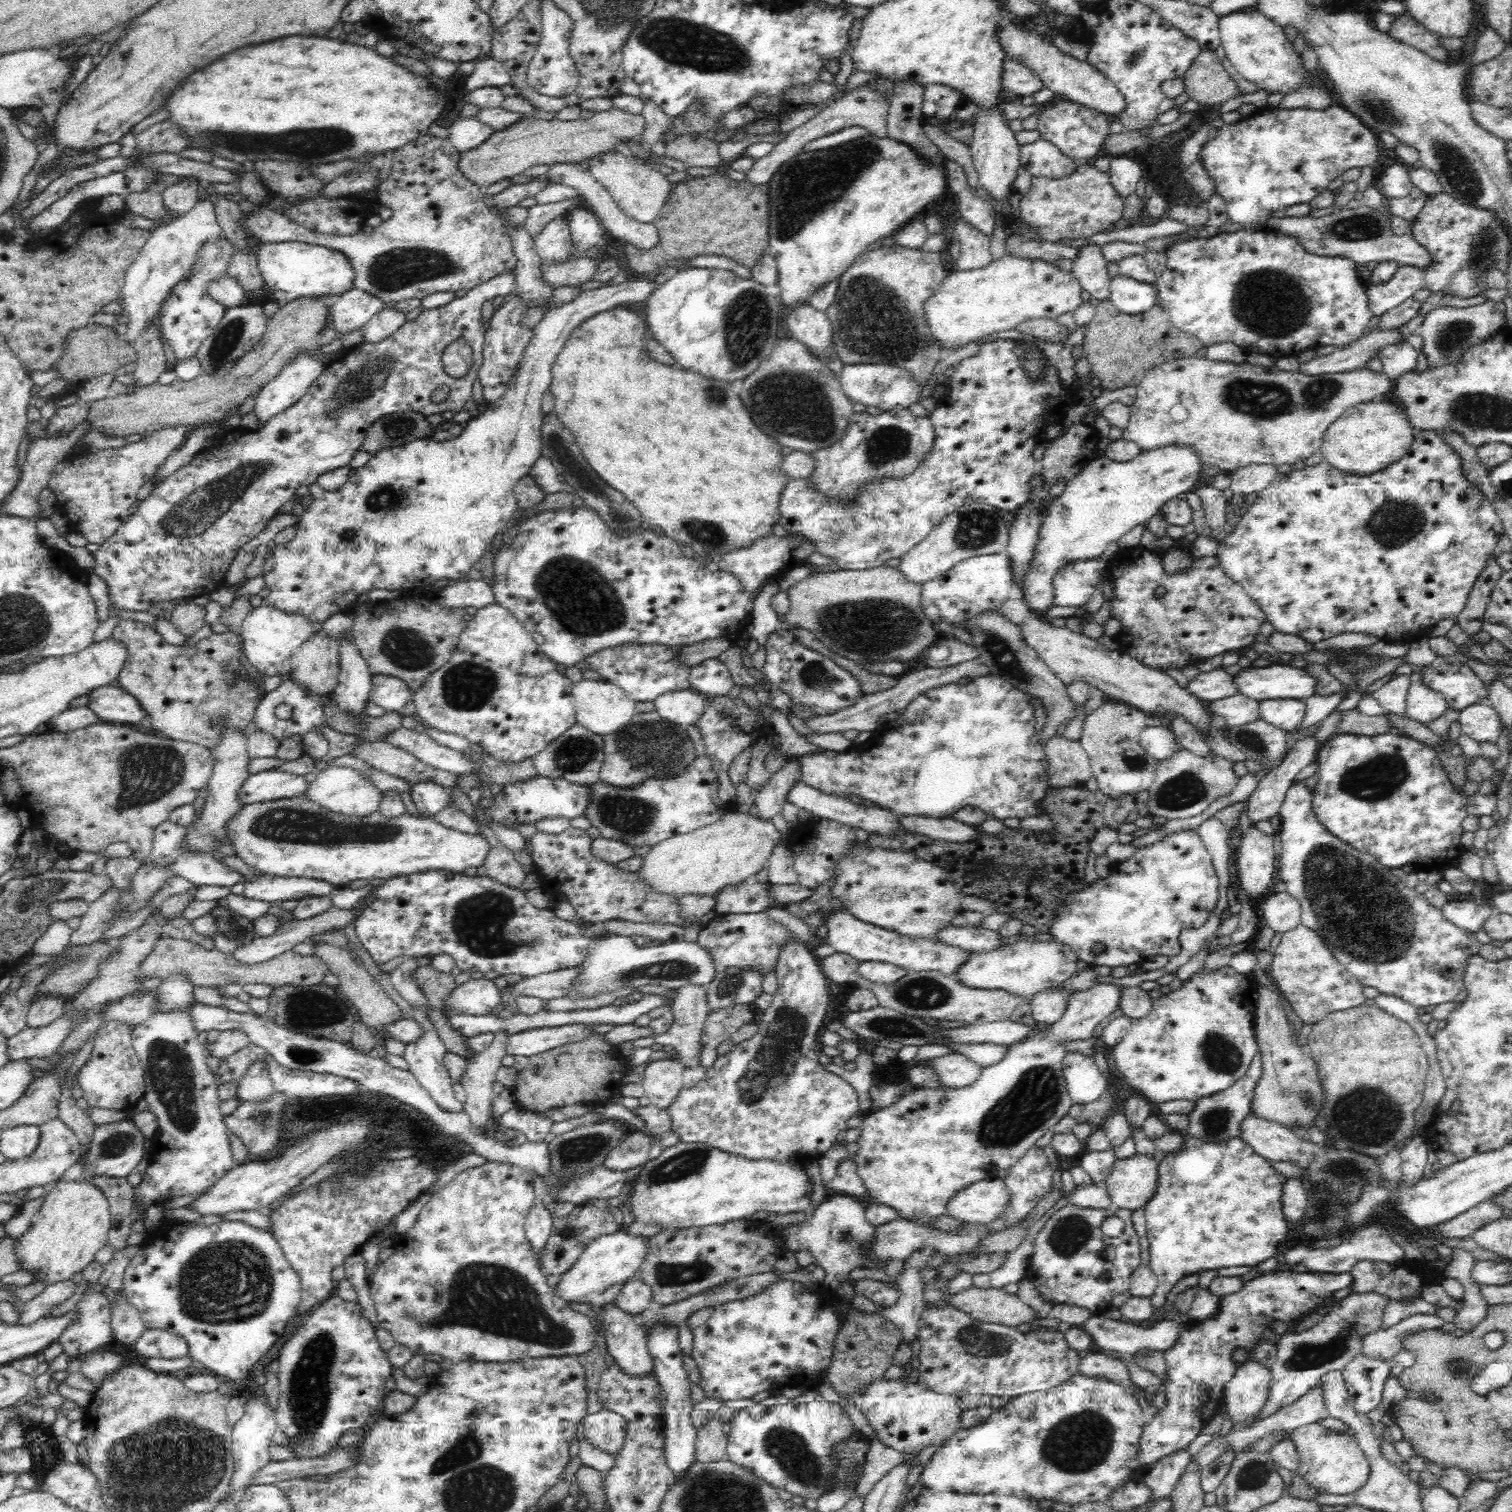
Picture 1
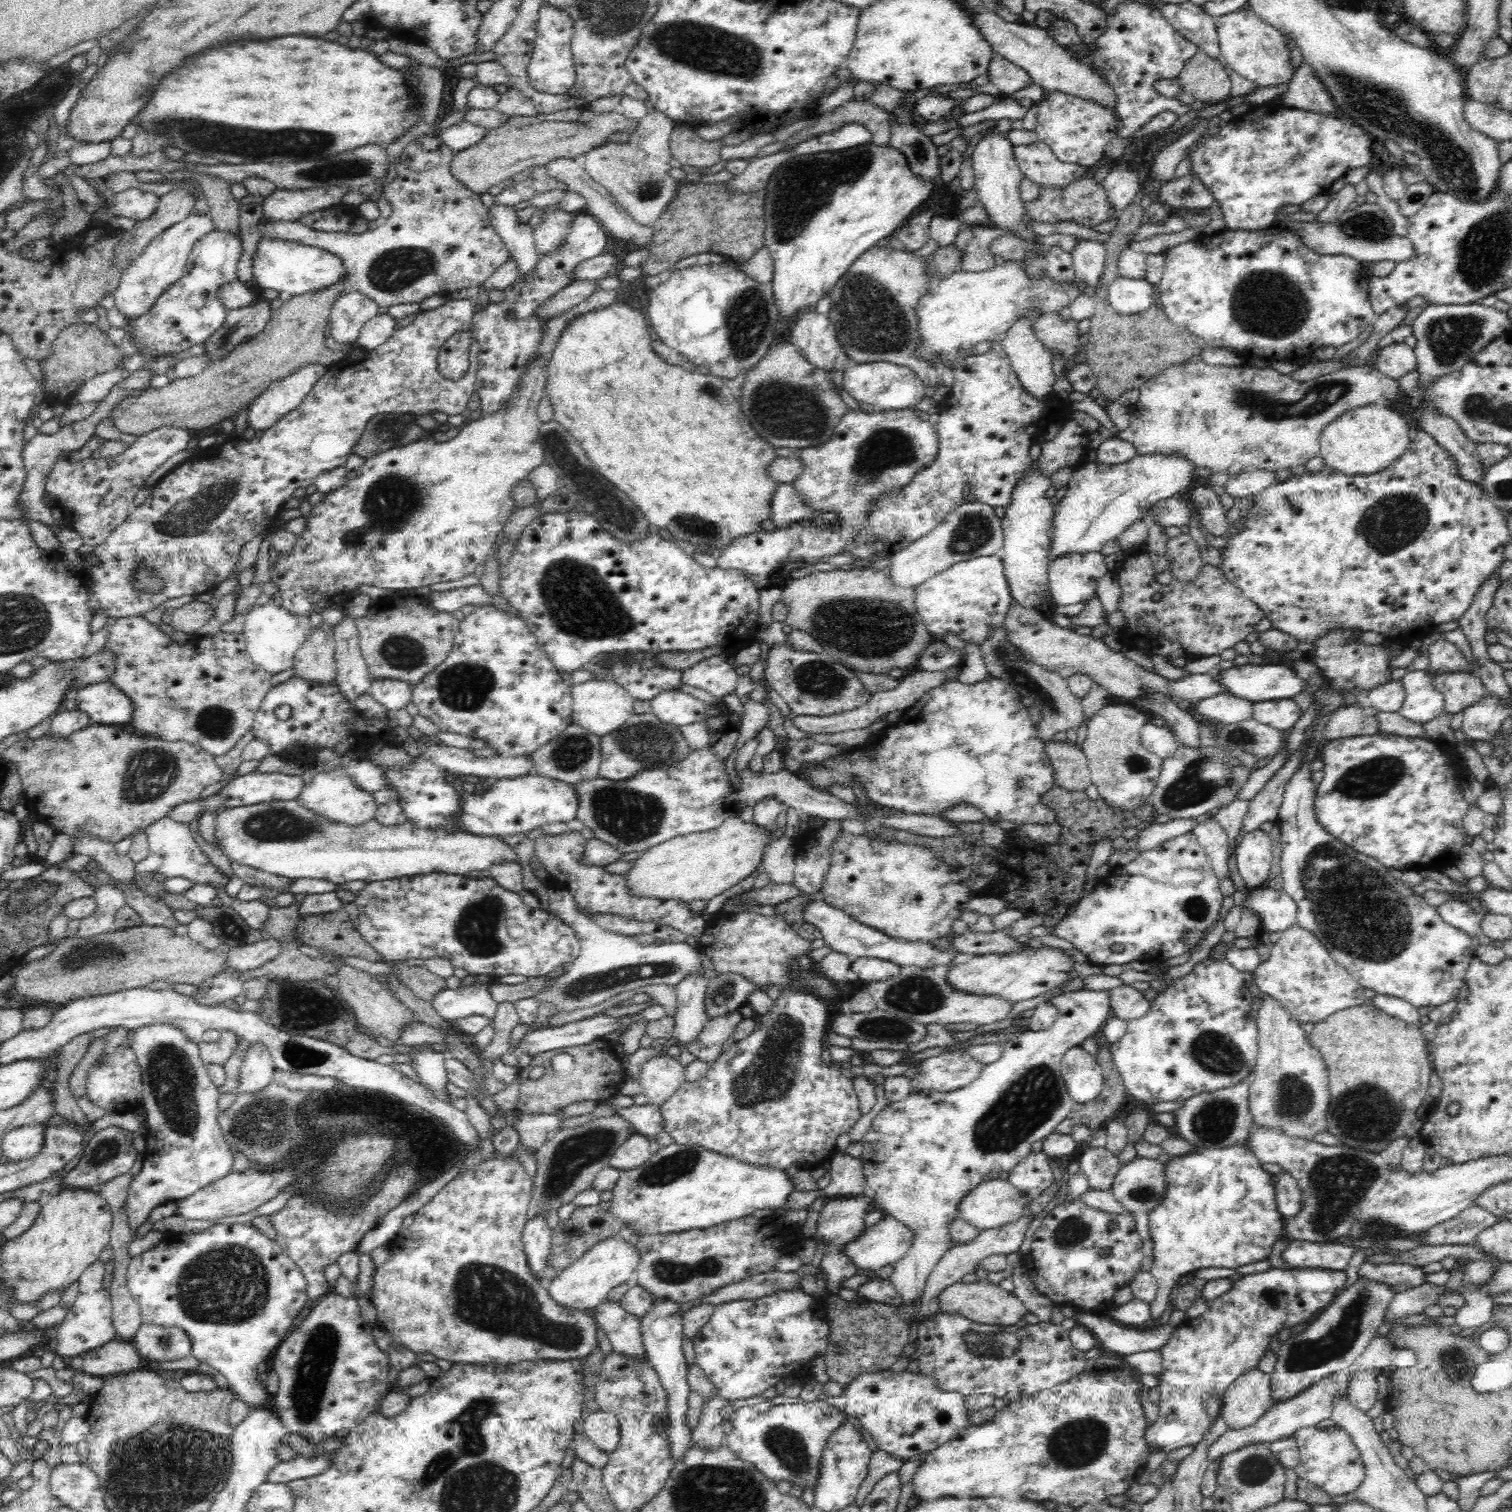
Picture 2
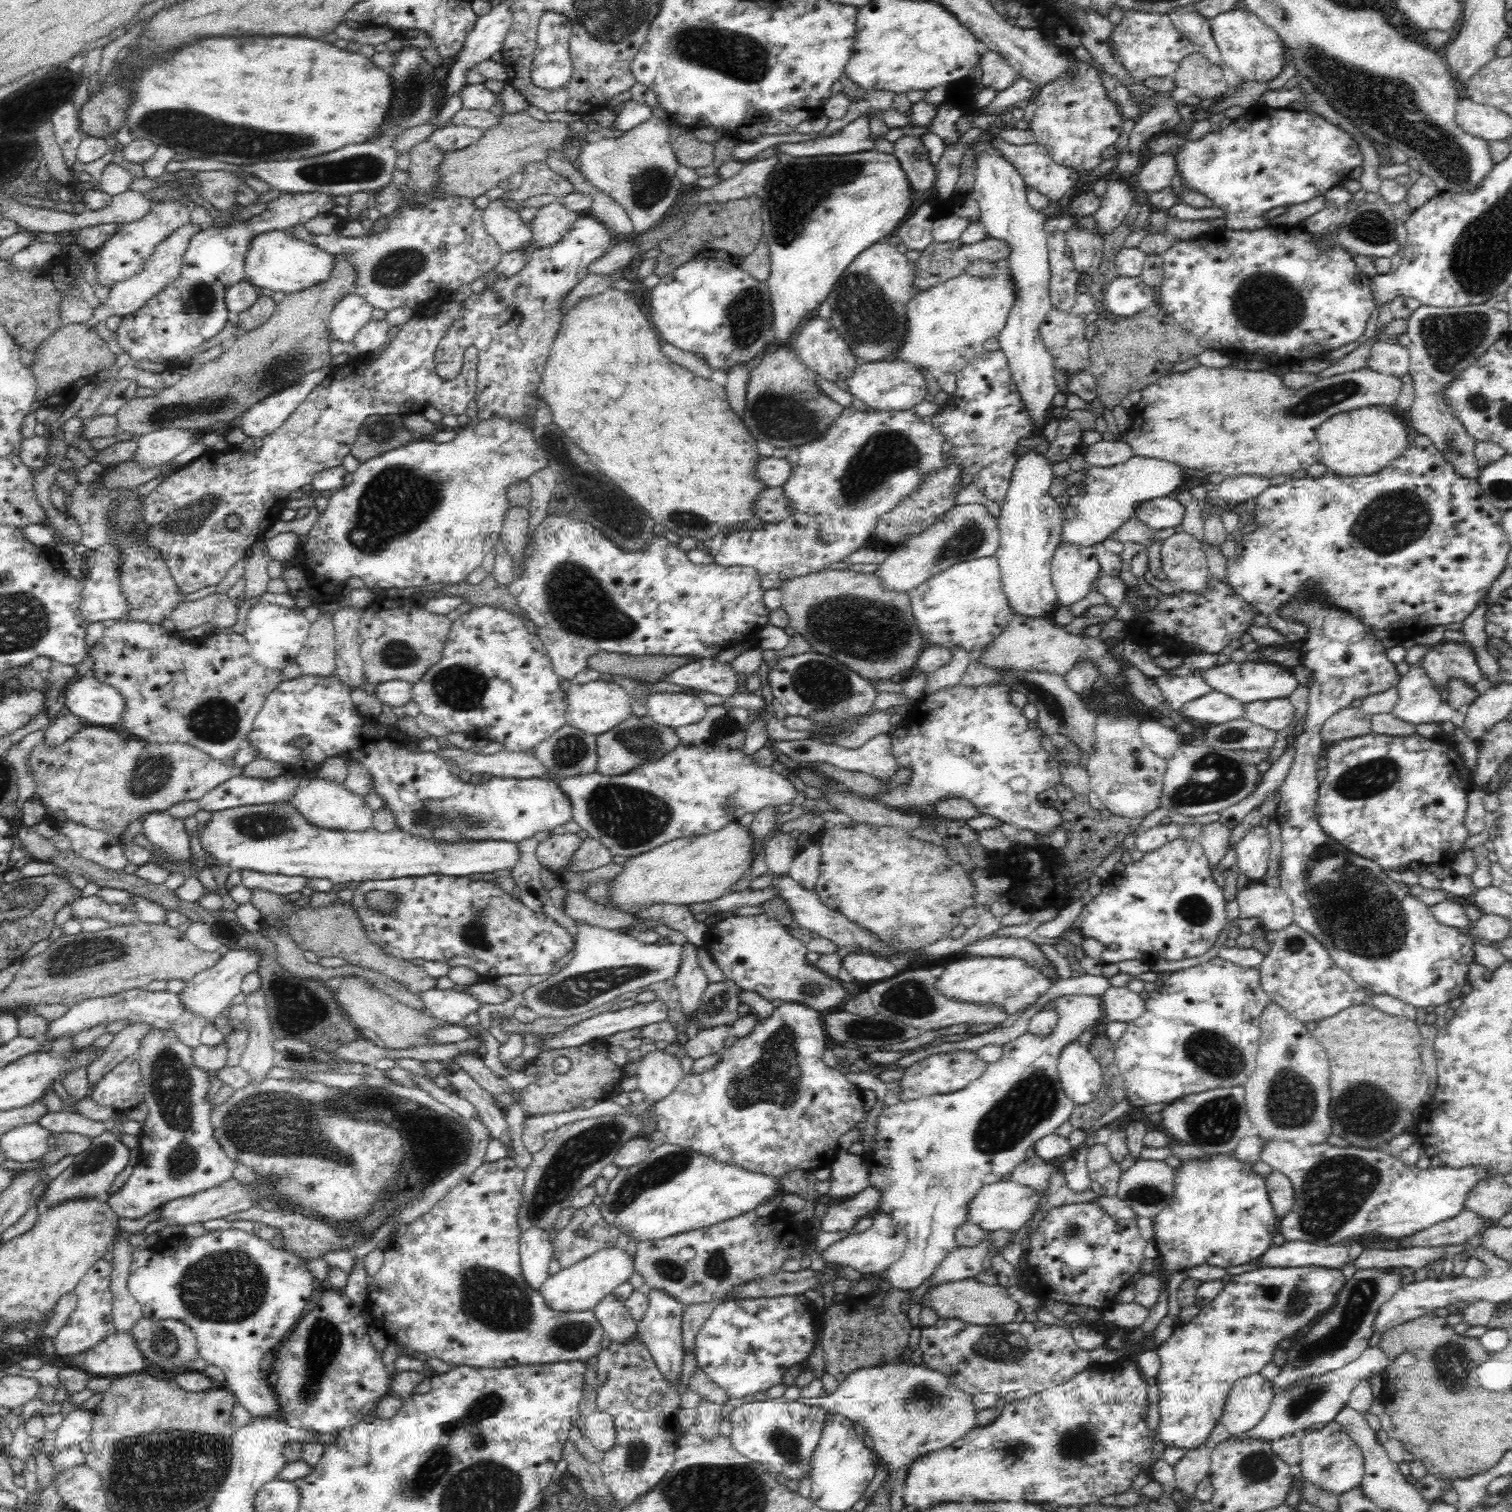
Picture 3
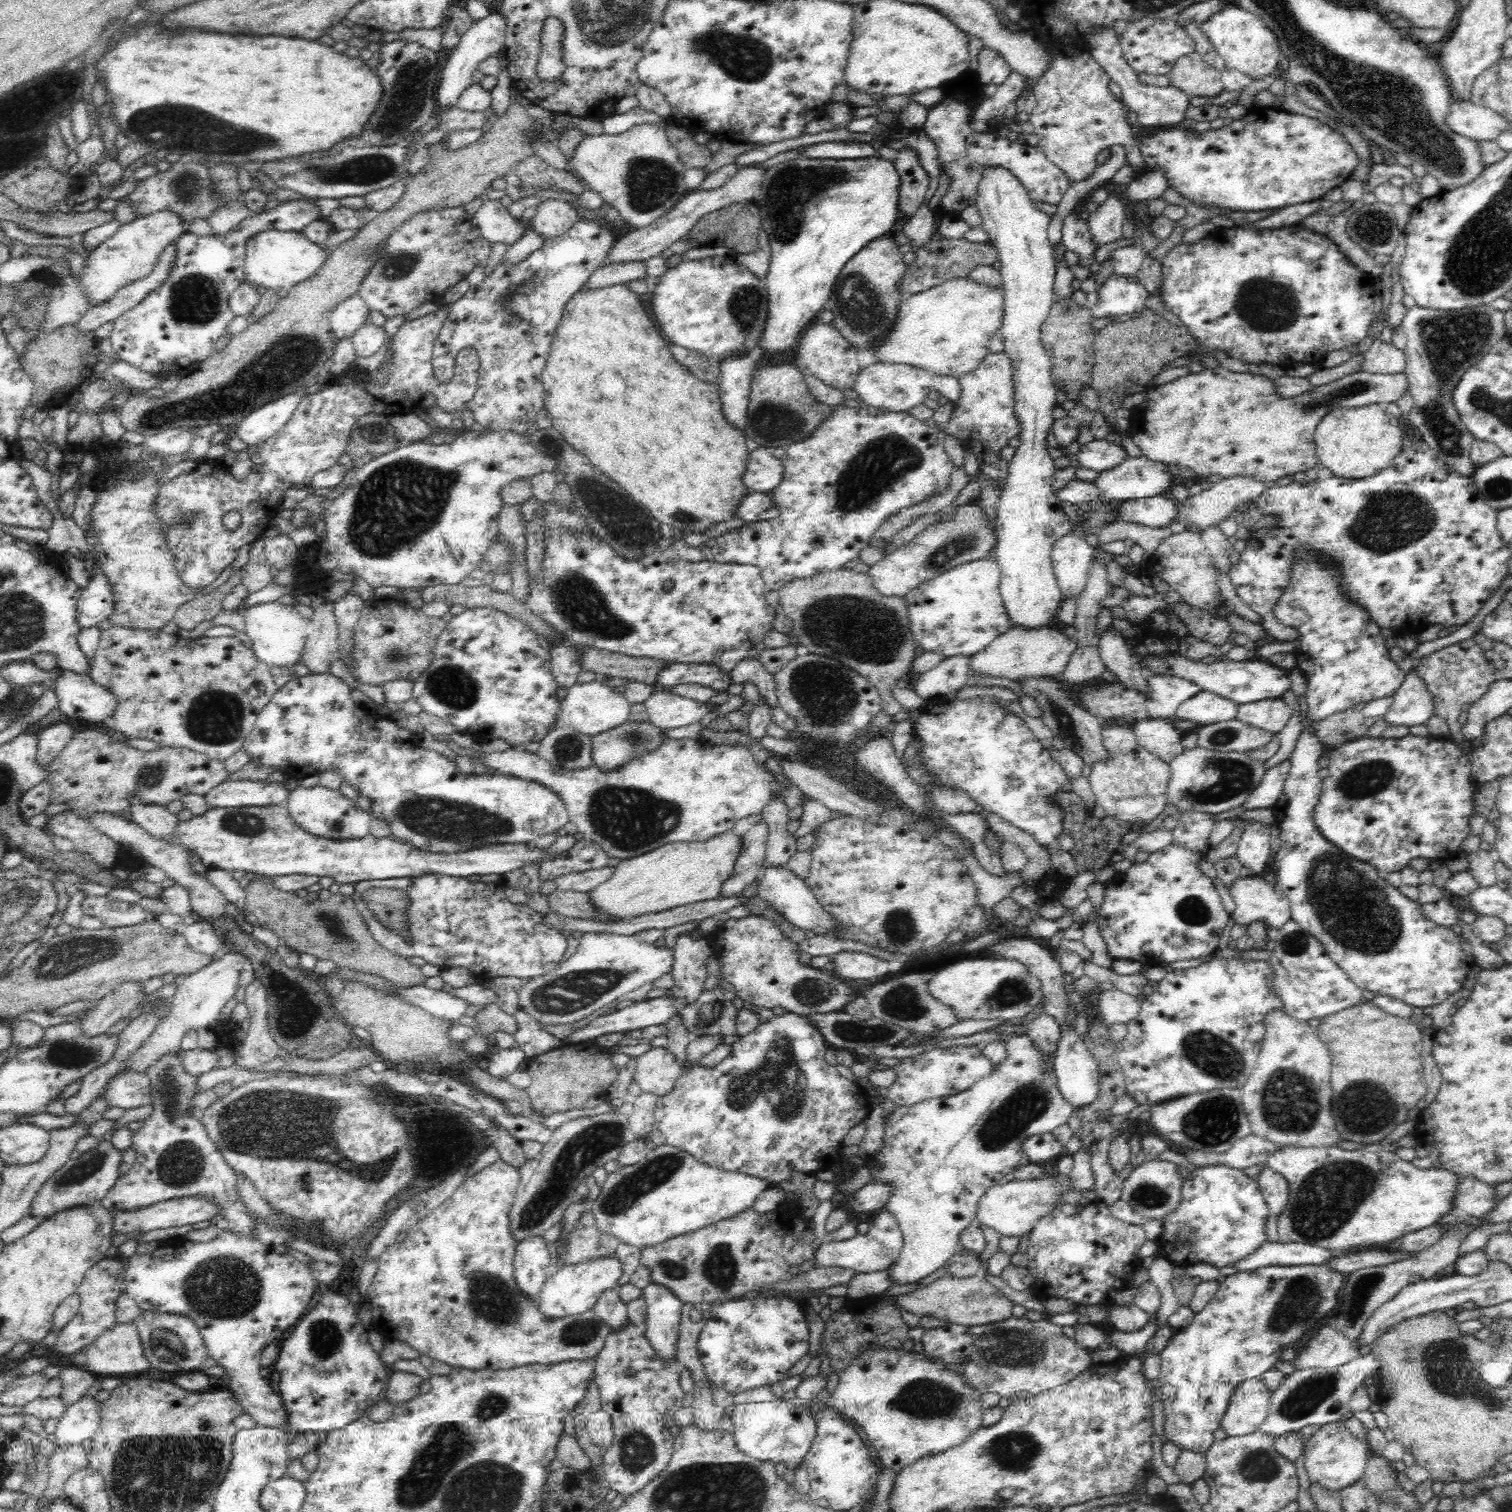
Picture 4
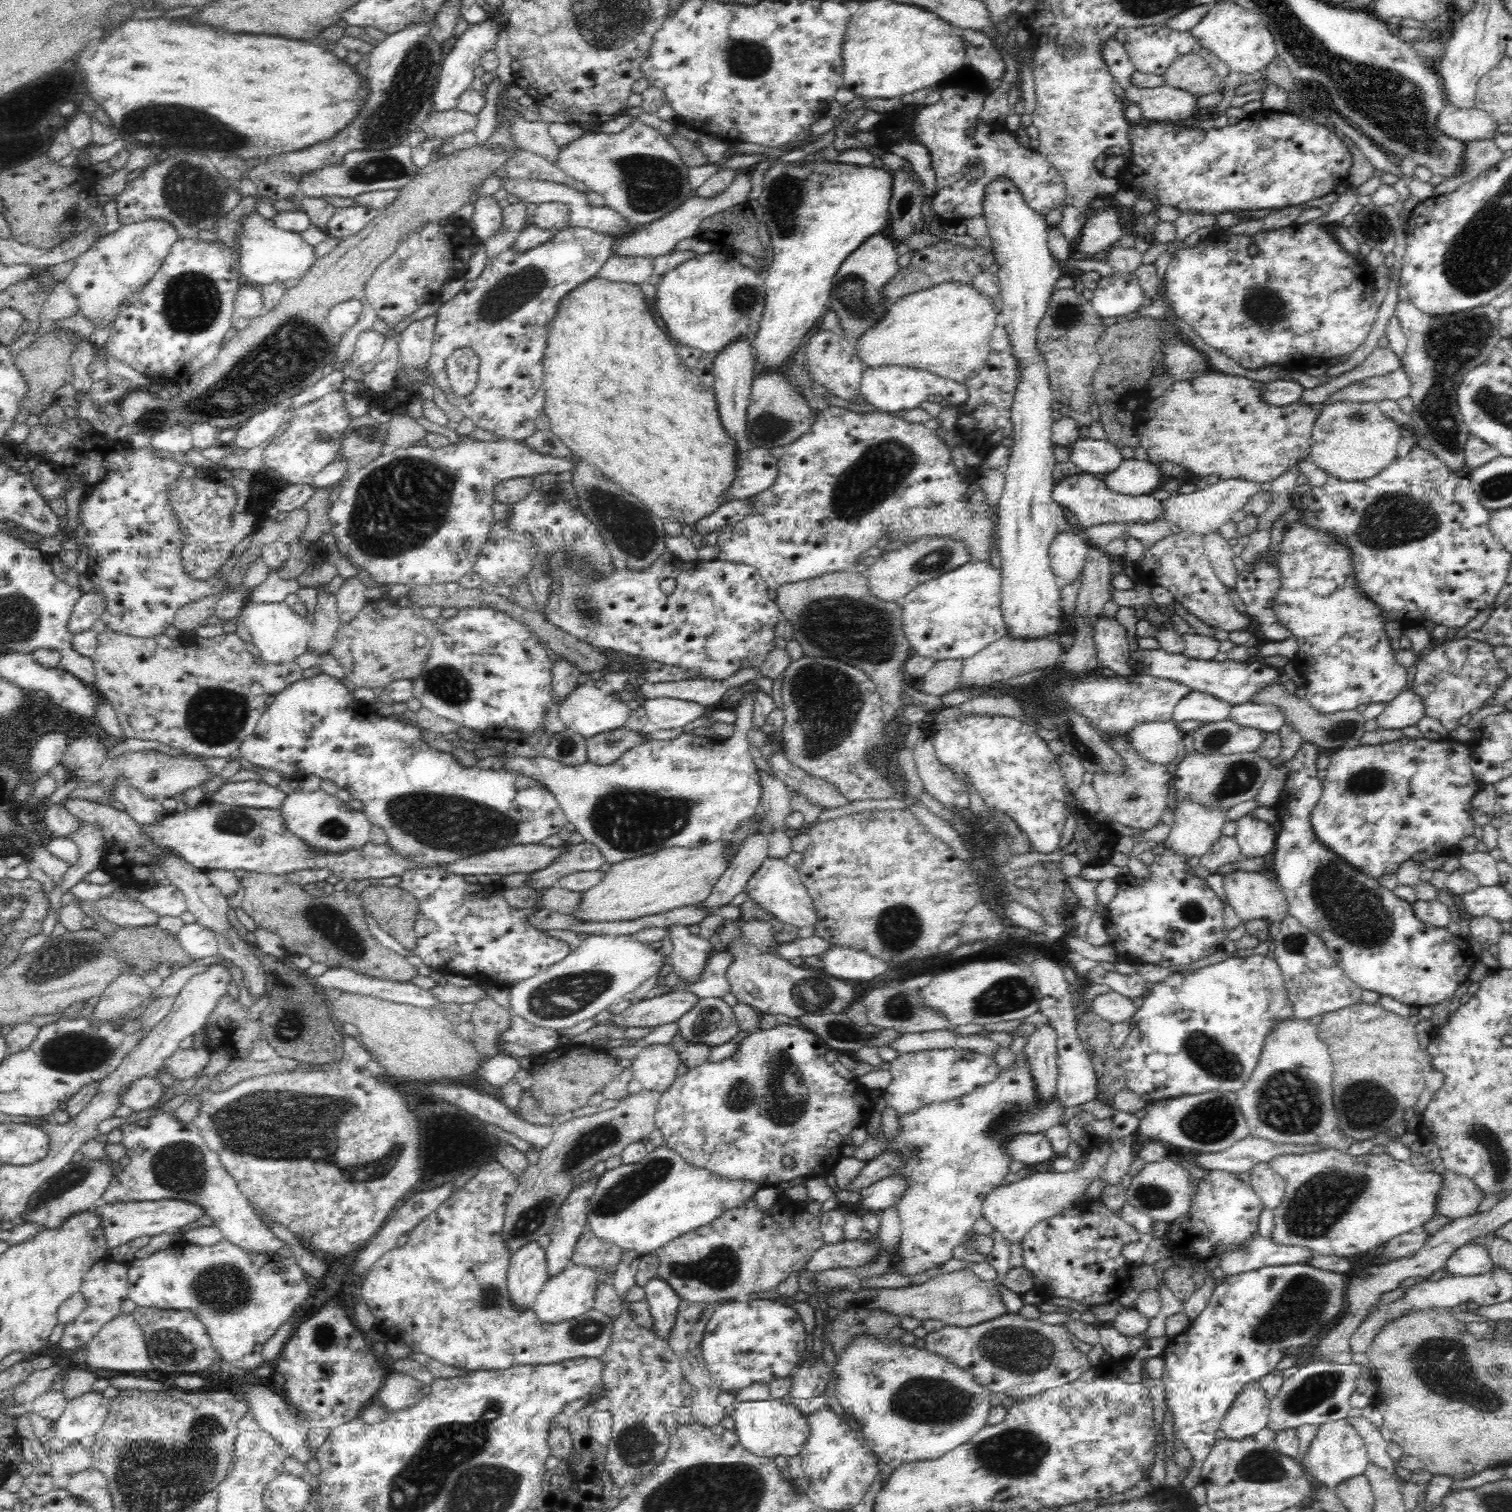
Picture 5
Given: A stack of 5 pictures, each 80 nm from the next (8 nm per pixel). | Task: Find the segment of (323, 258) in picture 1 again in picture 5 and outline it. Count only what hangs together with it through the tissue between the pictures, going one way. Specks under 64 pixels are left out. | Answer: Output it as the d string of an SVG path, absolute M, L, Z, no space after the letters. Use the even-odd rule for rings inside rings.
M252 211L241 218L234 235L240 261L240 274L248 285L266 286L276 280L293 284L301 279L315 262L314 249L304 243L300 233L281 230L276 227L273 220L262 217L257 211Z

